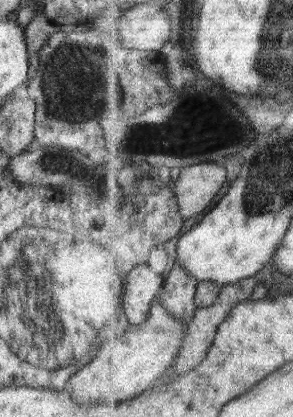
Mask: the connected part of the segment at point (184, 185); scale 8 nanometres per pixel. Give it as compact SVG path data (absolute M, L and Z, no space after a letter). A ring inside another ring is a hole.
M219 162L182 167L181 172L180 179L175 183L176 194L182 208L180 211L187 219L205 212L229 180L227 168Z

